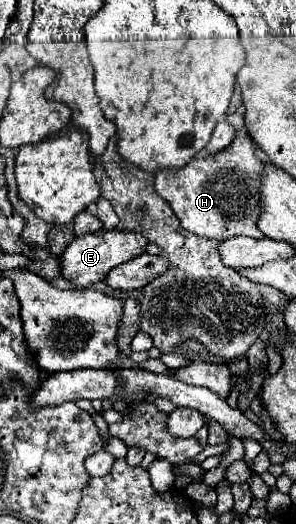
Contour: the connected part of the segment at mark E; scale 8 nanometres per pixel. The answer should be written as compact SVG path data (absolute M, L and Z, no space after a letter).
M99 230L95 234L85 234L75 238L65 252L59 256L59 266L61 266L61 276L73 284L73 288L89 288L95 282L101 282L105 274L119 266L121 262L127 262L139 254L145 252L147 240L141 238L135 232L125 232L125 230Z

